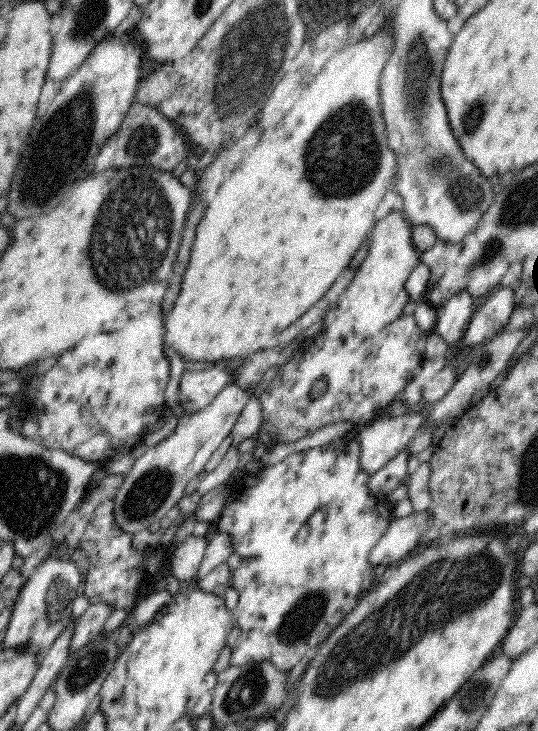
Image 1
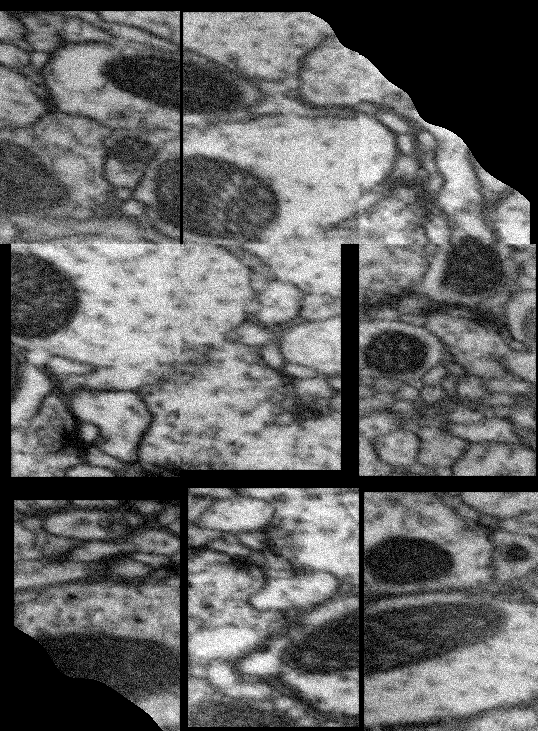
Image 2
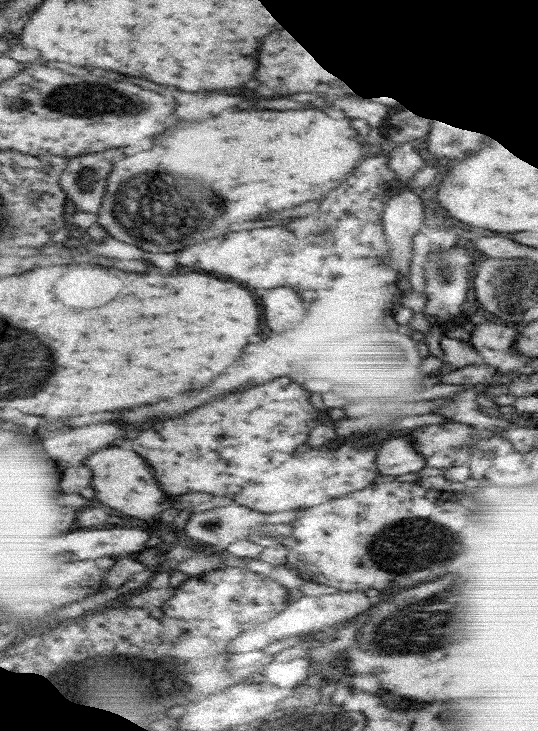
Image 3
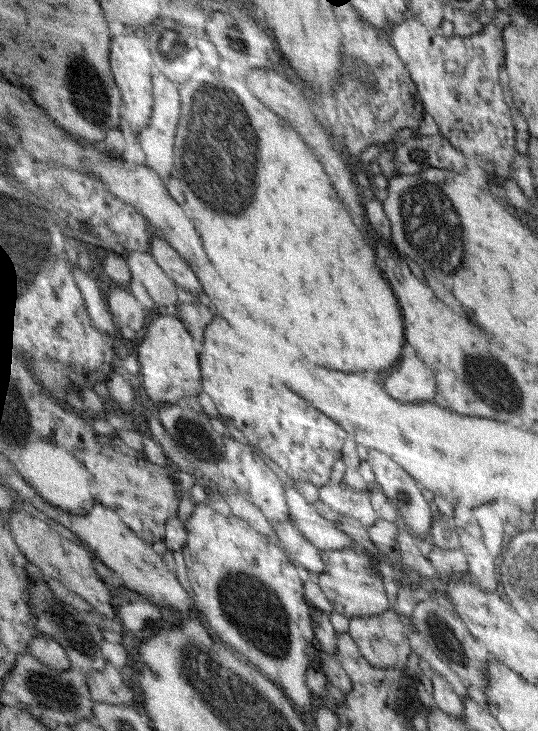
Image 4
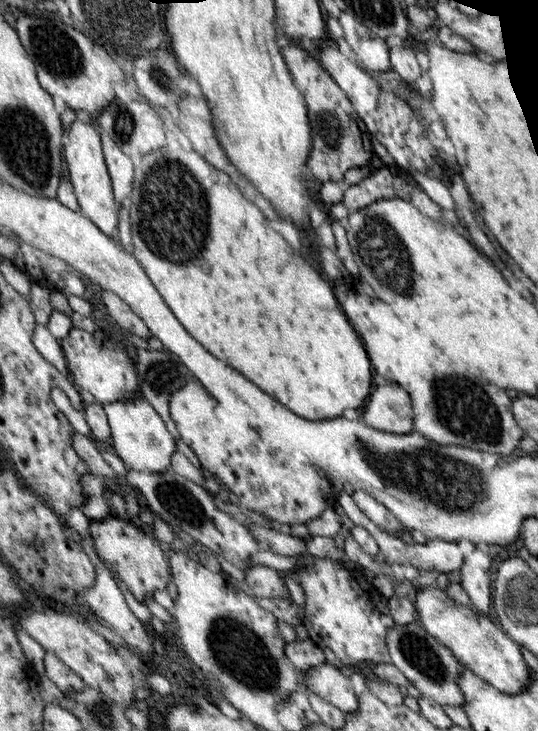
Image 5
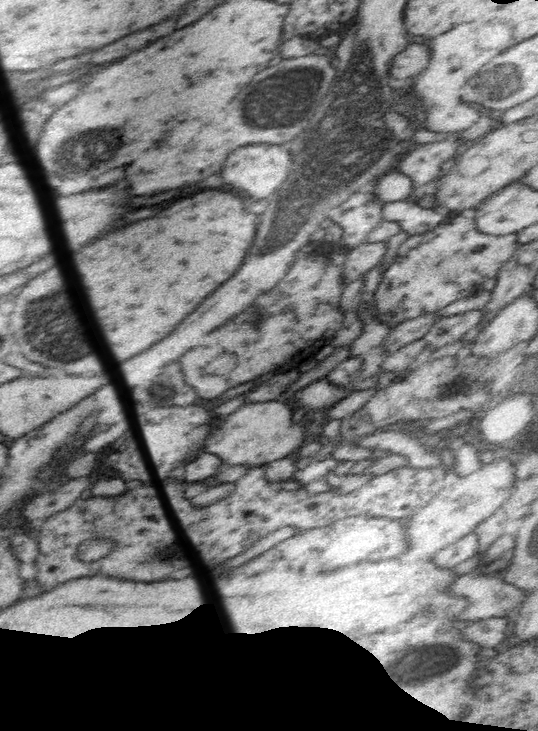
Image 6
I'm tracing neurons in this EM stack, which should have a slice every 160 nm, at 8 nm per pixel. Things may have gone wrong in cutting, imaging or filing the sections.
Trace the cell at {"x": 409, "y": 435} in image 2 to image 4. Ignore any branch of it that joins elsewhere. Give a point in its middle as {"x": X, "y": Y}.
{"x": 309, "y": 556}

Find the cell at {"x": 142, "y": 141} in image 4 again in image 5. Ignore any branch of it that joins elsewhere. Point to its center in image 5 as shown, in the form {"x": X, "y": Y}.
{"x": 121, "y": 167}

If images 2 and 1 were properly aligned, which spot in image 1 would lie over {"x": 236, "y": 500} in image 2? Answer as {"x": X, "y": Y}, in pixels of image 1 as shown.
{"x": 369, "y": 442}

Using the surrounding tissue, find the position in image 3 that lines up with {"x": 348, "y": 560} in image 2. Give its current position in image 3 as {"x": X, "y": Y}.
{"x": 358, "y": 564}

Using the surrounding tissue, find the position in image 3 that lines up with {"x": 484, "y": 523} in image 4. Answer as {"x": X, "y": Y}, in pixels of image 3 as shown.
{"x": 447, "y": 300}

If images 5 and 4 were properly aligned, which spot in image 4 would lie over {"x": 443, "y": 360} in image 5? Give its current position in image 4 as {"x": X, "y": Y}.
{"x": 482, "y": 333}

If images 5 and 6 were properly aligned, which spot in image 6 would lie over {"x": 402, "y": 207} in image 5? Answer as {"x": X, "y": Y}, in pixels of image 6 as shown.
{"x": 51, "y": 129}

